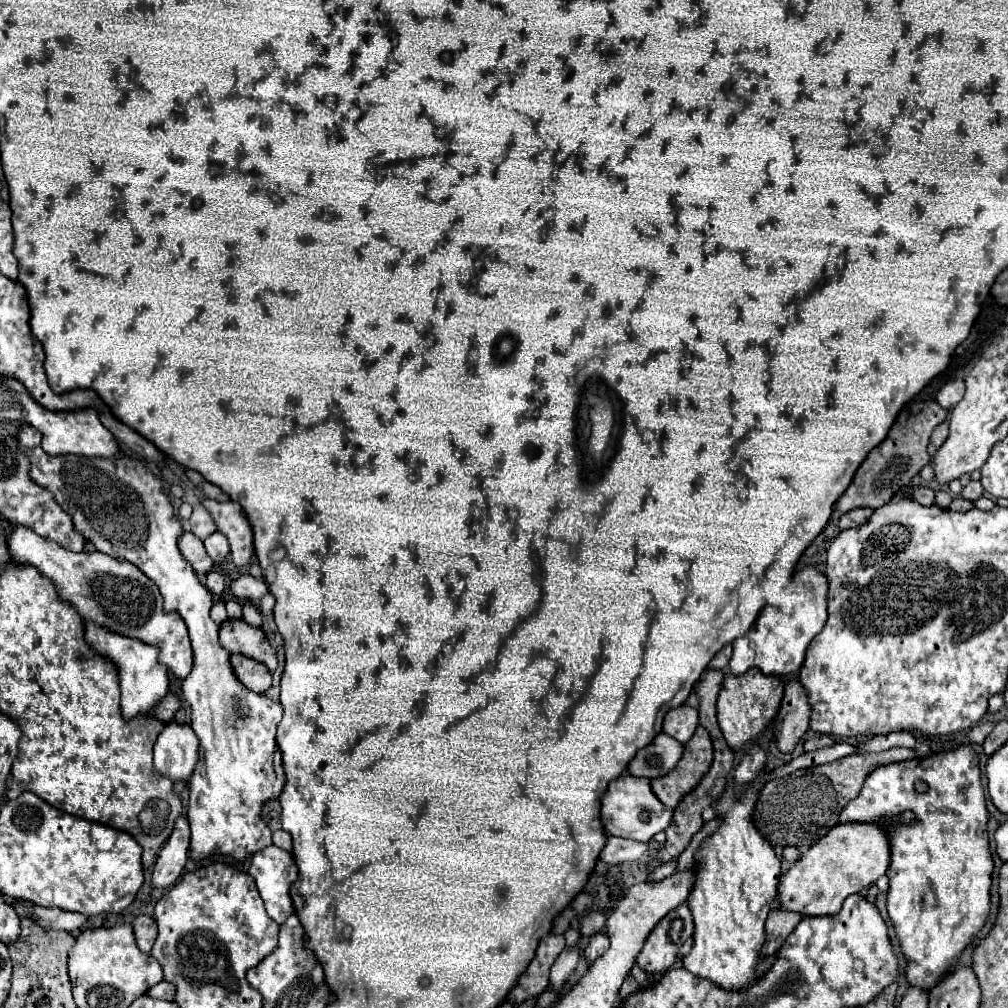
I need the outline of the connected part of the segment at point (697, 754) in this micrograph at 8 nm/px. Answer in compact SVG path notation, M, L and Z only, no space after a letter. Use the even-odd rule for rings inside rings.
M697 726L691 740L683 746L685 750L677 766L669 770L669 774L651 780L653 794L669 808L675 808L677 802L699 784L713 762L711 738L703 726Z

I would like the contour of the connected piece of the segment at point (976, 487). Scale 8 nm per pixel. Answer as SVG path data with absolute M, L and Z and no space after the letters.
M971 480L971 482L963 488L963 492L961 492L961 496L967 498L967 500L971 500L971 502L975 502L977 498L981 498L981 494L983 494L983 486L981 486L979 482L975 482L975 480Z

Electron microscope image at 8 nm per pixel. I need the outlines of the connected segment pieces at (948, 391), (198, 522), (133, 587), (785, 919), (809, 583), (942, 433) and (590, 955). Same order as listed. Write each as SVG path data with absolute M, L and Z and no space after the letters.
M951 378L949 382L945 382L939 392L937 392L937 402L945 408L951 410L965 394L965 382L961 378Z
M195 504L193 514L191 514L191 532L203 540L209 534L213 534L215 530L217 530L217 526L215 526L211 514L201 504Z
M13 526L7 534L7 544L17 562L31 564L43 576L51 578L57 586L57 594L75 606L83 620L93 620L117 634L141 638L145 644L159 646L159 662L181 680L189 676L193 668L193 652L187 626L177 612L163 610L159 588L137 566L101 552L69 552L25 526Z
M773 910L765 922L765 946L761 948L761 958L767 958L775 954L781 944L787 940L787 936L793 932L793 928L801 922L801 914L785 912L785 910Z
M805 566L803 570L797 570L793 574L791 584L783 590L781 598L767 602L751 630L731 644L733 656L729 660L729 672L733 676L745 674L749 668L759 668L763 674L775 676L799 672L809 642L825 626L827 590L829 580L821 570L817 570L815 566Z
M941 422L941 424L933 430L933 434L931 434L931 438L929 438L927 452L933 456L933 454L937 452L937 448L945 442L945 438L947 438L947 422Z
M595 934L595 936L591 936L591 942L589 942L589 946L585 948L585 958L589 960L589 962L595 962L597 958L601 958L601 954L605 954L605 950L609 948L609 938L605 936L605 934Z

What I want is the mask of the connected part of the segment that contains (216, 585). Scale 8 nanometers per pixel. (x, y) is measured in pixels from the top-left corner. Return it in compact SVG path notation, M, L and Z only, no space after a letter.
M209 572L209 574L207 574L207 580L205 580L205 586L209 588L209 592L221 596L221 594L225 592L225 588L227 588L225 576L219 574L219 572Z

